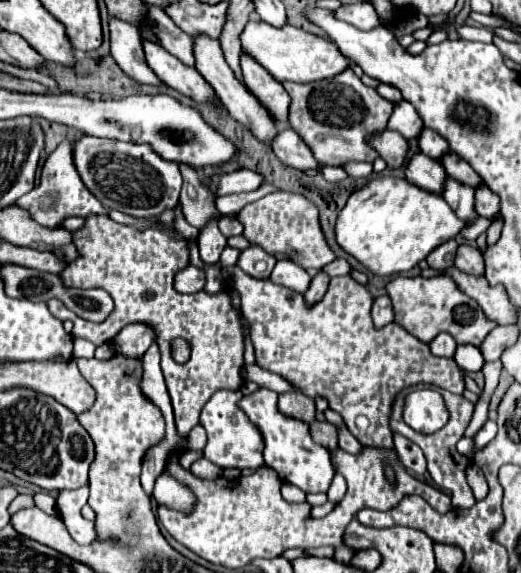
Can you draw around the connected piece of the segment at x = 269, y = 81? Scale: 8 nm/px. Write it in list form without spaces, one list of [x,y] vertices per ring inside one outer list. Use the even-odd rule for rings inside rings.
[[[242,56],[240,66],[242,66],[242,76],[244,76],[242,80],[246,82],[246,88],[250,88],[250,92],[262,102],[262,106],[266,106],[266,110],[270,110],[270,114],[274,114],[278,122],[288,124],[290,96],[286,94],[284,86],[278,84],[274,78],[270,78],[270,74],[262,70],[262,66],[256,66],[252,58]]]

